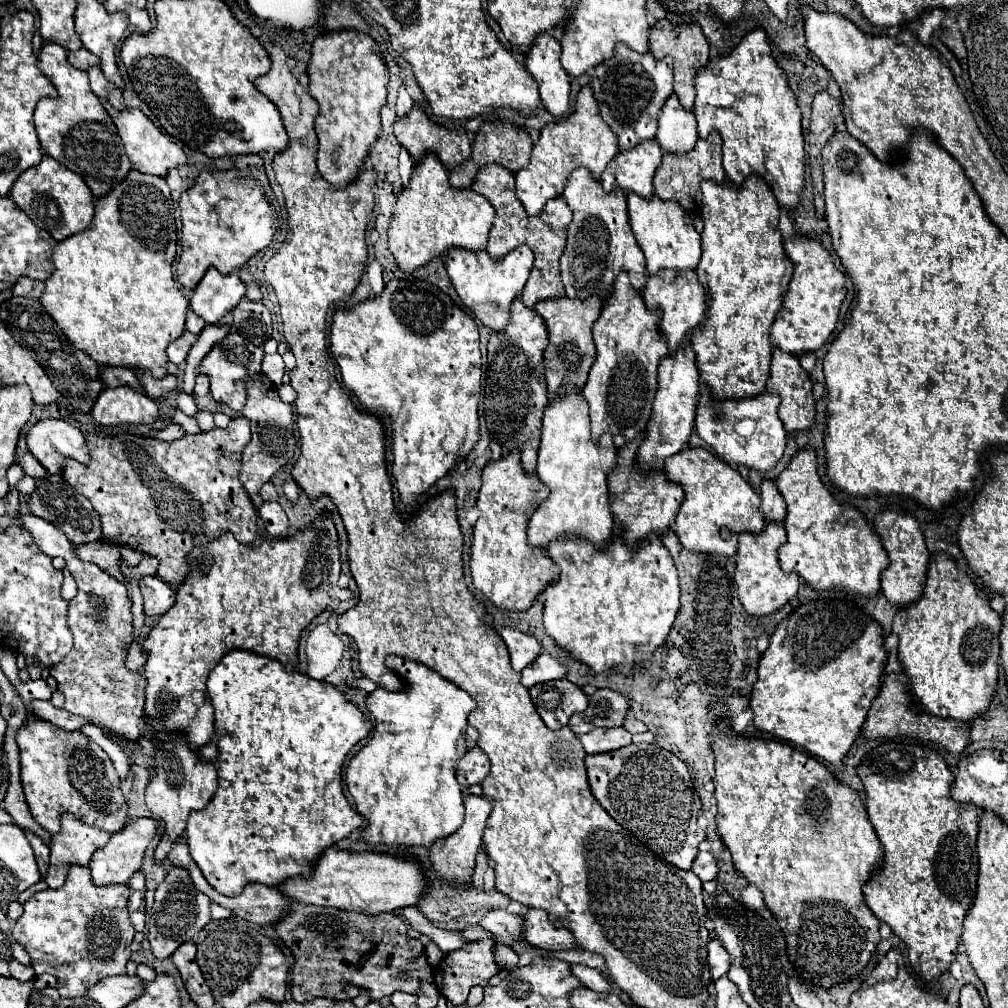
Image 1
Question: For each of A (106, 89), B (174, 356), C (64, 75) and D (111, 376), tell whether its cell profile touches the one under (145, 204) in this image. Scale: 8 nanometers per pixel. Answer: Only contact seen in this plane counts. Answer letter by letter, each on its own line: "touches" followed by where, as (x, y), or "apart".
A: apart
B: touches (169, 343)
C: touches (115, 186)
D: touches (116, 366)

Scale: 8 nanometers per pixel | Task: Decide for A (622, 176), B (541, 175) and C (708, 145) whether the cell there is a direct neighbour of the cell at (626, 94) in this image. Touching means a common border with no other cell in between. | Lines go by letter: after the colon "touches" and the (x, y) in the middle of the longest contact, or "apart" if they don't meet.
A: touches (637, 145)
B: touches (603, 118)
C: apart

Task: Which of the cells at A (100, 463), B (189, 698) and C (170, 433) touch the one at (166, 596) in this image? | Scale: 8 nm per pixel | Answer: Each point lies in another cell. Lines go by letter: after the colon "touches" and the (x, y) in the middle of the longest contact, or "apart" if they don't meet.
A: touches (163, 580)
B: touches (168, 609)
C: apart

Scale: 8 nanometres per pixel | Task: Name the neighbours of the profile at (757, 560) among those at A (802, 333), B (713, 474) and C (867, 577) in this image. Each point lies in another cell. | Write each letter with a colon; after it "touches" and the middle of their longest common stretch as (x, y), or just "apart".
A: apart
B: touches (747, 531)
C: touches (778, 557)

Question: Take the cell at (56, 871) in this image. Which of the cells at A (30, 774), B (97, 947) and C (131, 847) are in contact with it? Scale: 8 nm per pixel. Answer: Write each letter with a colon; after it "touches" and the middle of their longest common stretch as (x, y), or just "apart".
A: touches (79, 819)
B: touches (66, 874)
C: touches (97, 849)

